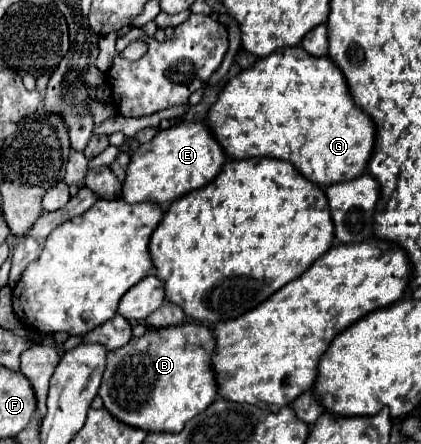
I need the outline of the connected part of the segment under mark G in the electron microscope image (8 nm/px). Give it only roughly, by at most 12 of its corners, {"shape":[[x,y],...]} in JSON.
{"shape":[[299,45],[209,111],[231,159],[361,177],[375,125],[343,71]]}

